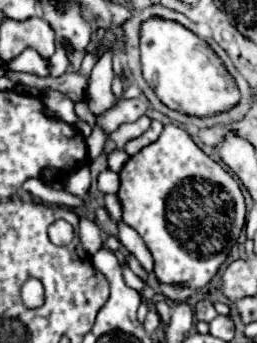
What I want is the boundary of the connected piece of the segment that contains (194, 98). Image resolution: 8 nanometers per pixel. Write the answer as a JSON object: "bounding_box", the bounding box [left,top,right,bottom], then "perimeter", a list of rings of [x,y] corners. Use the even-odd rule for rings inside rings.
{"bounding_box":[141,18,239,116],"perimeter":[[[149,18],[141,26],[141,64],[143,64],[143,78],[147,84],[155,90],[157,98],[171,110],[183,112],[187,116],[215,116],[219,112],[227,112],[233,106],[239,104],[239,88],[233,80],[233,76],[227,72],[225,64],[219,60],[219,56],[211,50],[207,42],[197,38],[191,30],[177,22],[161,20],[161,18]]]}

